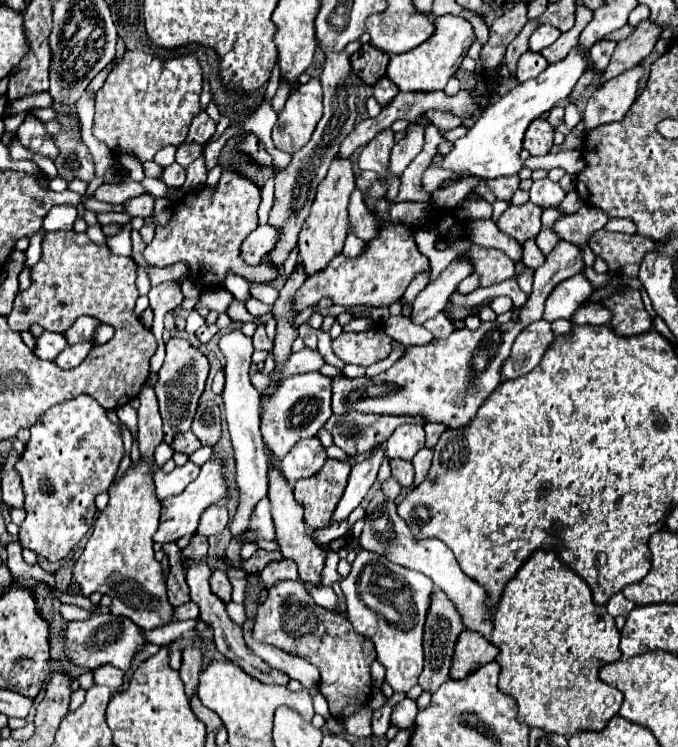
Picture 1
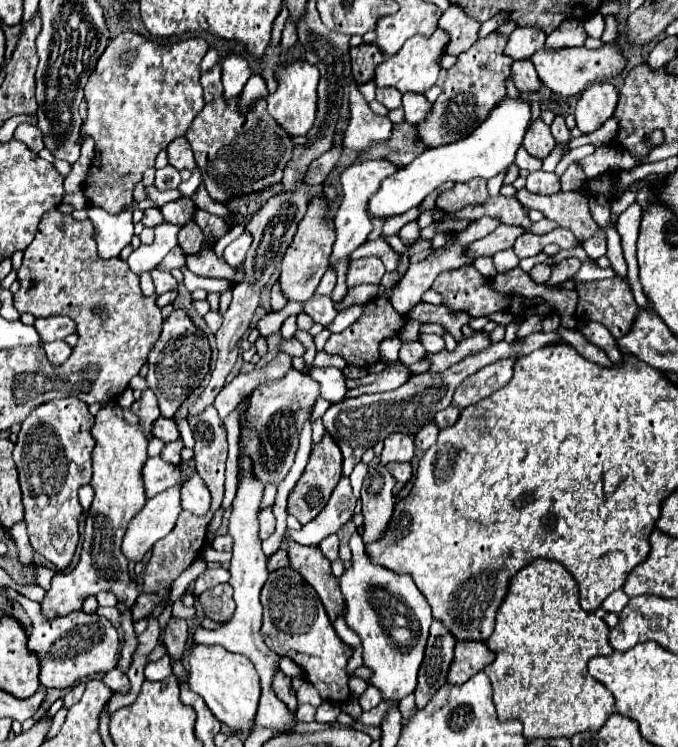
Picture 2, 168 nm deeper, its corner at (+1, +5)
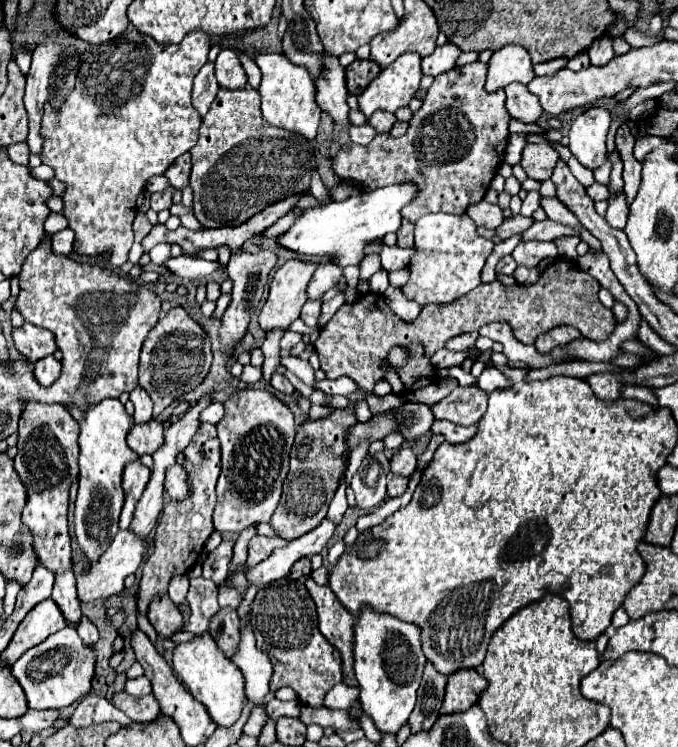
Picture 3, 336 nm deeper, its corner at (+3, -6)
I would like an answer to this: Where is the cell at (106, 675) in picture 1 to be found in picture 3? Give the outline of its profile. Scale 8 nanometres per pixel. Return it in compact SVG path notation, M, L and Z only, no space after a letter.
M118 692L112 696L112 704L134 722L152 722L160 714L160 706L156 704L156 698L152 694L136 698L126 692Z

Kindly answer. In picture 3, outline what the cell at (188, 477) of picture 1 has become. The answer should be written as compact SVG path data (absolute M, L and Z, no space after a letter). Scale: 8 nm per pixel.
M140 460L128 464L128 468L124 468L124 494L126 494L126 504L122 508L122 516L120 516L120 528L128 528L132 518L134 518L134 510L136 504L146 488L150 480L150 468L142 466Z

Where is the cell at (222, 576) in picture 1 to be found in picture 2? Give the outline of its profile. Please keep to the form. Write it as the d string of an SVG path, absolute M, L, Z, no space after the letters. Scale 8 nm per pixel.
M224 583L224 585L218 585L218 587L202 593L200 605L208 619L224 625L224 621L230 621L230 617L234 615L234 599L232 599L230 585Z

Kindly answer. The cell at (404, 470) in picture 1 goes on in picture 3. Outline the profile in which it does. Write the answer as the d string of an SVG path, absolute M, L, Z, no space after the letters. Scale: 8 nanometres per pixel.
M388 474L388 496L402 496L408 488L408 478L404 476L396 476L396 474Z

